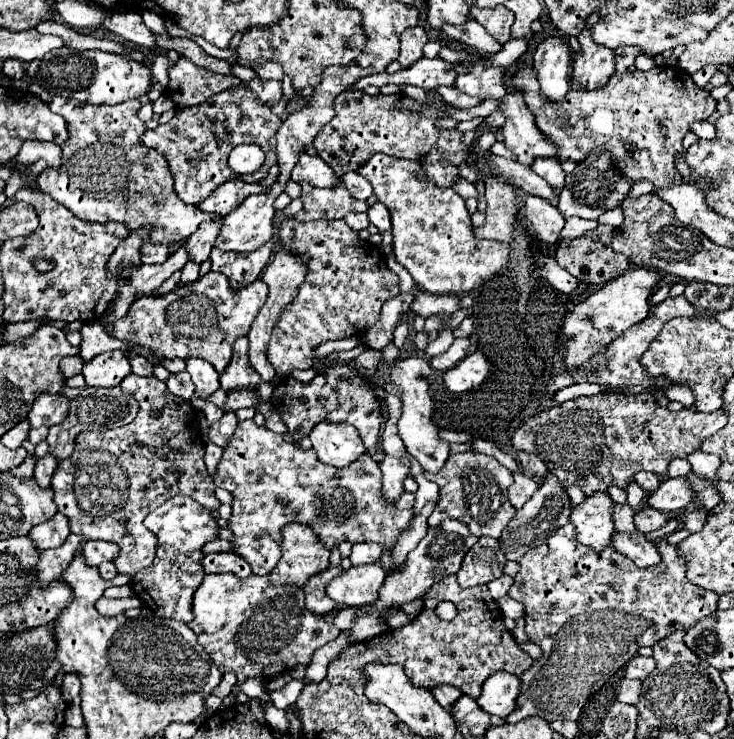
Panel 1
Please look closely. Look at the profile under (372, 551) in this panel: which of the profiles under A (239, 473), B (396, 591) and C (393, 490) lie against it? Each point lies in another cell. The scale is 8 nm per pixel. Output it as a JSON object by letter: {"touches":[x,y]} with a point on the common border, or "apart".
{"A":{"touches":[373,542]},"B":"apart","C":"apart"}

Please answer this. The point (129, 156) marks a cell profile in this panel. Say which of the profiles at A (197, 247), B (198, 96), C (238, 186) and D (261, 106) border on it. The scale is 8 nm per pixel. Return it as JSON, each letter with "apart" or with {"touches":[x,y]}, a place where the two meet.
{"A":{"touches":[197,228]},"B":"apart","C":{"touches":[208,211]},"D":{"touches":[168,166]}}

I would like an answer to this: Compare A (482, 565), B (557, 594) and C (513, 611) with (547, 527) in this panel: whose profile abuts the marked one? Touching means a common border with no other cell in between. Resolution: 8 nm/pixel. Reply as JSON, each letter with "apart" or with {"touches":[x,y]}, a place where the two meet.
{"A":{"touches":[502,549]},"B":{"touches":[542,541]},"C":"apart"}

